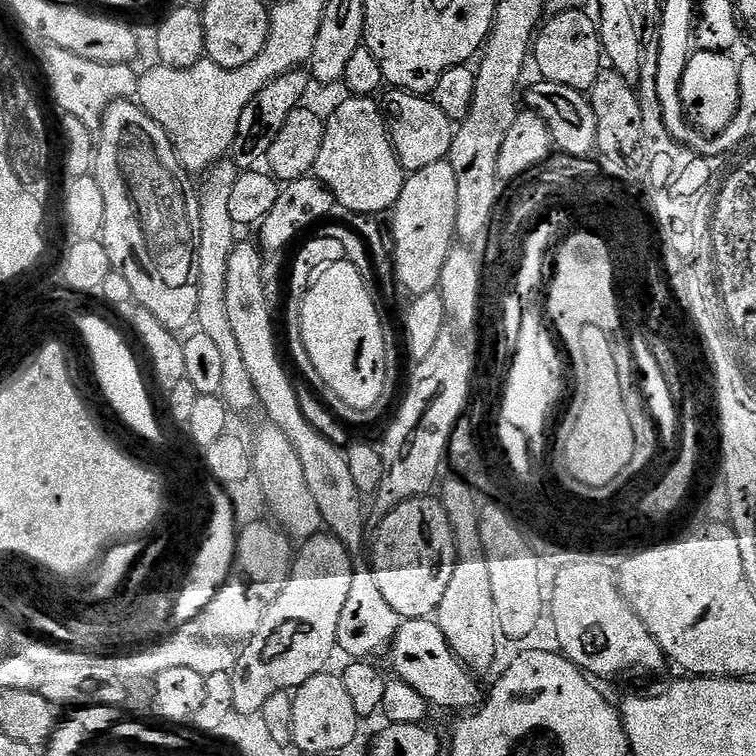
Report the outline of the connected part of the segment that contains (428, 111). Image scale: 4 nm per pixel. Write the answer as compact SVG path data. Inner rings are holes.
M399 90L385 91L383 96L382 111L388 124L388 135L392 138L396 157L400 159L400 165L404 167L405 173L411 174L426 166L434 166L434 162L448 159L454 122L446 118L442 110L438 110L438 106L431 98L424 94Z

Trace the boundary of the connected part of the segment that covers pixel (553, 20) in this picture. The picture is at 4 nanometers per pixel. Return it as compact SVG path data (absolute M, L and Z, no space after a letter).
M580 8L549 15L535 33L534 58L535 54L536 68L543 79L558 86L570 86L570 90L585 94L591 92L604 60L604 48L600 44L597 21L593 17L591 20Z

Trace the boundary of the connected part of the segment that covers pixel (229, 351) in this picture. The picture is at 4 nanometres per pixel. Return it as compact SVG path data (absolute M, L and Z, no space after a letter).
M225 158L212 165L203 177L204 185L198 188L200 197L200 226L196 238L196 285L198 286L198 310L196 311L195 327L202 334L207 334L214 342L218 354L222 357L222 390L220 399L224 401L229 413L257 411L260 399L254 390L254 382L250 382L250 370L246 370L246 362L242 359L242 349L238 346L238 338L230 326L230 318L226 314L226 274L228 259L238 243L238 226L230 218L230 190L234 186L238 169L231 159Z

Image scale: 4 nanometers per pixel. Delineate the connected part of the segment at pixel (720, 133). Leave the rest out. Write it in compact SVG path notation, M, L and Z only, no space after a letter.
M690 52L690 58L683 62L676 85L677 103L680 110L680 123L689 135L699 139L709 148L725 139L732 125L742 115L742 82L744 67L742 59L729 52Z

